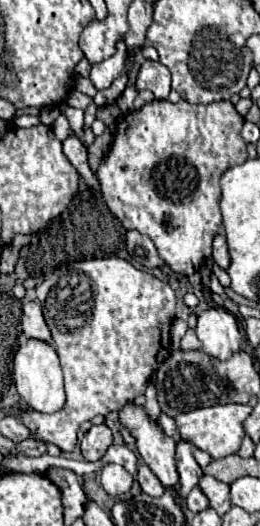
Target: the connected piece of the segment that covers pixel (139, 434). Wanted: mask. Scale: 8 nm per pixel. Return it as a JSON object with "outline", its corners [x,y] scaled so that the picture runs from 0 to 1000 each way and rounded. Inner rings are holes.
{"outline":[[[508,760],[485,764],[462,779],[462,806],[515,829],[523,852],[569,890],[615,909],[615,916],[654,928],[685,924],[685,897],[677,897],[677,840],[638,829],[608,802],[569,791],[554,772],[515,768]]]}

